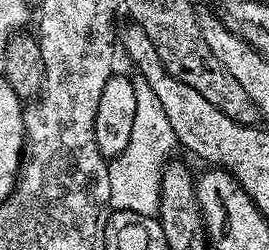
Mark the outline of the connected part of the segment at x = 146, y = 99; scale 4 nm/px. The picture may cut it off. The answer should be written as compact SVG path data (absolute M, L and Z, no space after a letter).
M139 78L132 80L136 109L130 130L130 142L126 142L124 152L111 157L108 165L110 174L110 205L117 212L133 212L143 216L156 216L160 211L160 171L177 151L178 145L170 121L162 111L158 94Z

